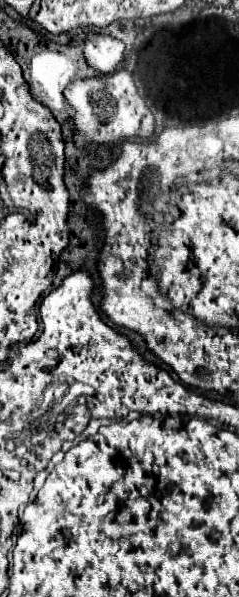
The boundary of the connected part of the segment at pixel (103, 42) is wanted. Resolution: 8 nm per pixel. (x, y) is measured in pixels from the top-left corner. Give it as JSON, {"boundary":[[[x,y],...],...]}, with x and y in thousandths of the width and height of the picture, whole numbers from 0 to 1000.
{"boundary":[[[381,57],[356,67],[356,101],[381,114],[397,114],[414,124],[456,124],[490,114],[490,107],[515,101],[515,70],[464,60],[414,60]]]}

